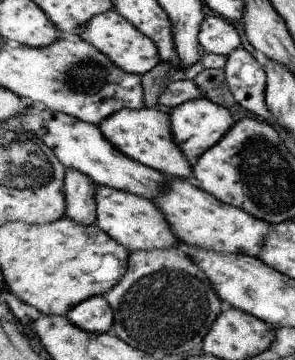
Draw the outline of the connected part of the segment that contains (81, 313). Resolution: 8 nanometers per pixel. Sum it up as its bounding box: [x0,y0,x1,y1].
[65,296,114,334]

